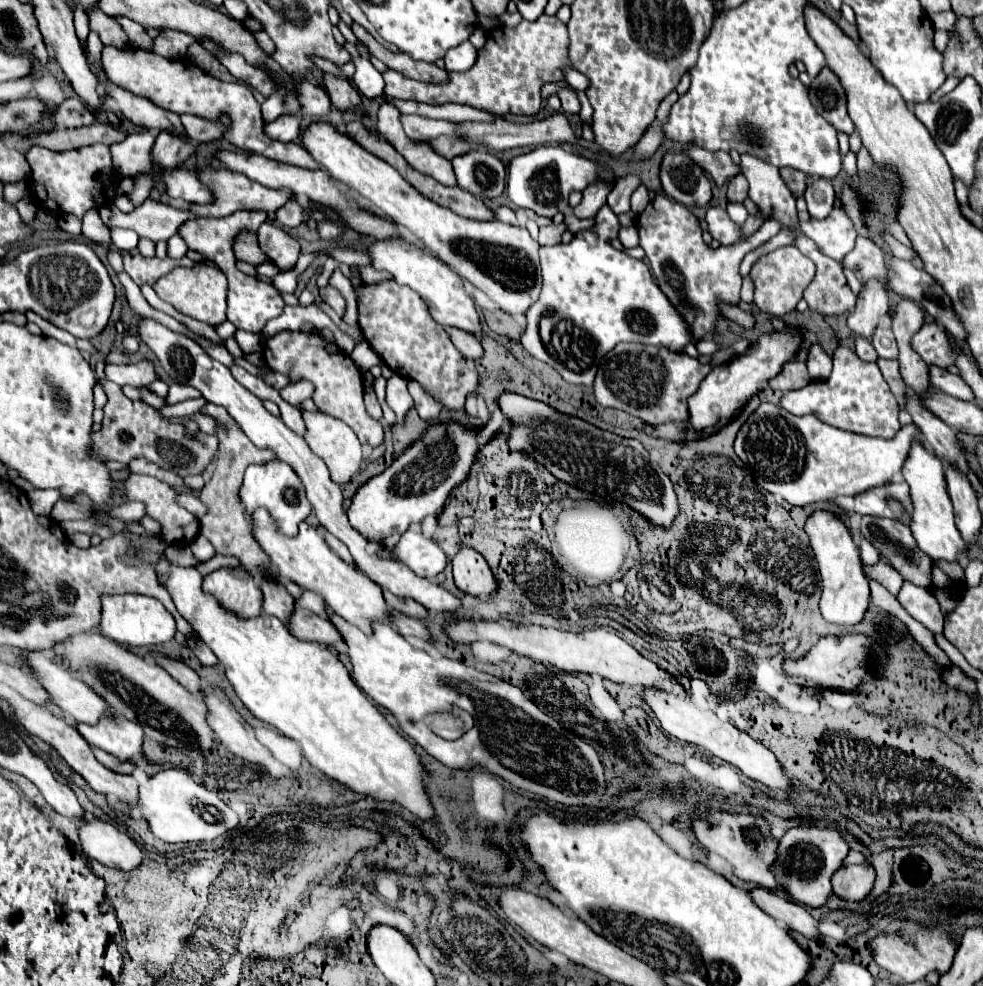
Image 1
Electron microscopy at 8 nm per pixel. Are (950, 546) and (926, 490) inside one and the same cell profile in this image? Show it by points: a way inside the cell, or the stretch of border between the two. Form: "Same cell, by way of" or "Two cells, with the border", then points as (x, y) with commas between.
Same cell, by way of (947, 541)

